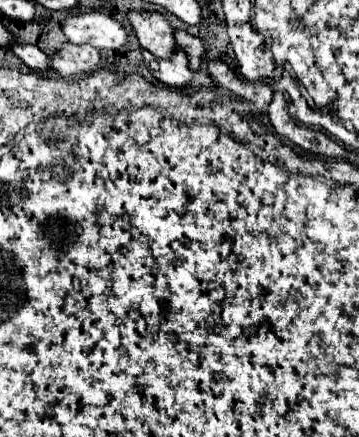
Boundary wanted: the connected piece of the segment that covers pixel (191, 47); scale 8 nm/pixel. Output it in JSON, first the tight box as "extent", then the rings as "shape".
{"extent":[174,30,204,72],"shape":[[[176,30],[174,32],[174,40],[176,40],[176,46],[186,52],[190,70],[198,72],[200,64],[204,62],[204,58],[202,58],[202,54],[204,54],[204,42],[200,38],[196,38],[196,36],[190,36],[186,30]]]}

